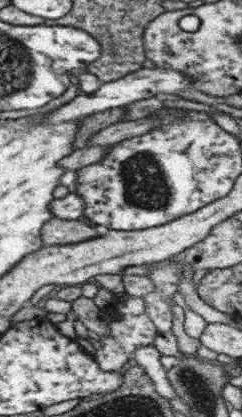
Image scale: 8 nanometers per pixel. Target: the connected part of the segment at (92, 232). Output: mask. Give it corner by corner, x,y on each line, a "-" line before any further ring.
54,216
40,228
40,239
47,246
75,244
101,236
107,231
108,228
102,225
87,225
78,219
63,220

